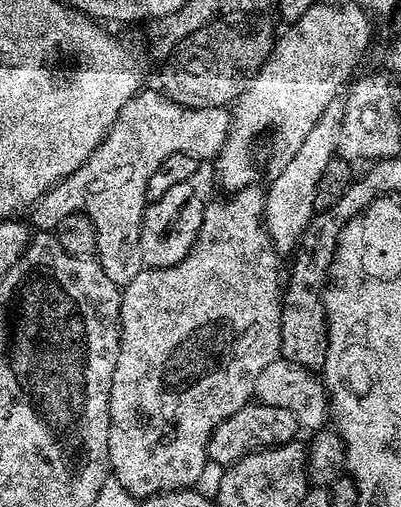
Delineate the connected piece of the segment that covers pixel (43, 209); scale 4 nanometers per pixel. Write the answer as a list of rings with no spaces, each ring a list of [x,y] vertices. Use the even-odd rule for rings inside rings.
[[[149,87],[126,103],[108,135],[92,151],[92,155],[72,175],[53,185],[29,210],[38,231],[57,230],[64,215],[86,213],[96,227],[96,260],[104,275],[120,287],[125,287],[144,268],[140,251],[140,231],[147,207],[148,179],[156,167],[177,153],[187,153],[199,159],[217,158],[230,134],[232,113],[229,108],[188,107],[176,103],[165,92]]]

